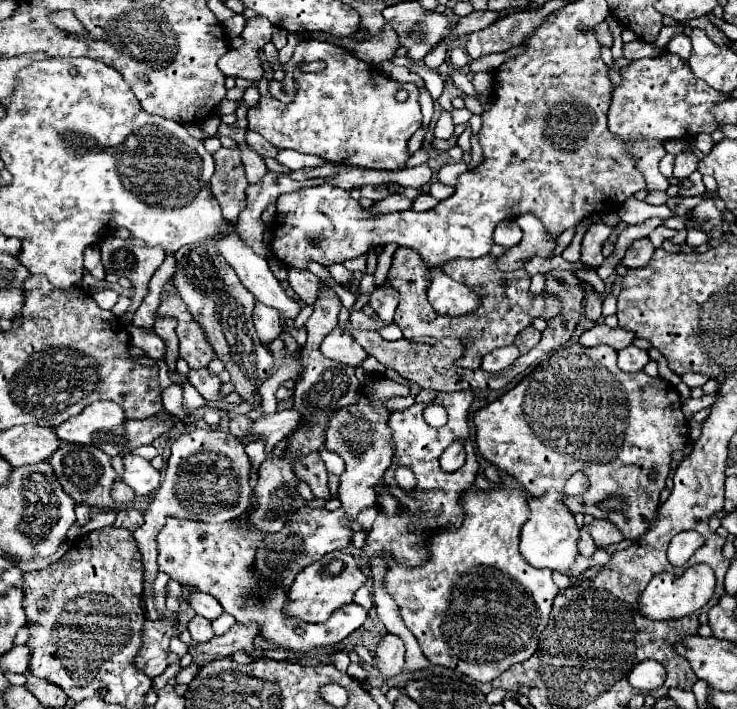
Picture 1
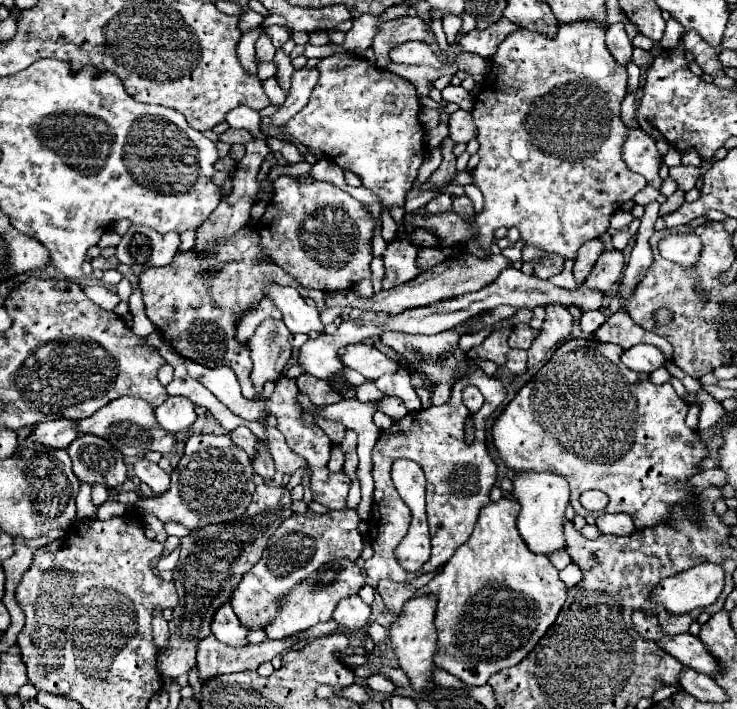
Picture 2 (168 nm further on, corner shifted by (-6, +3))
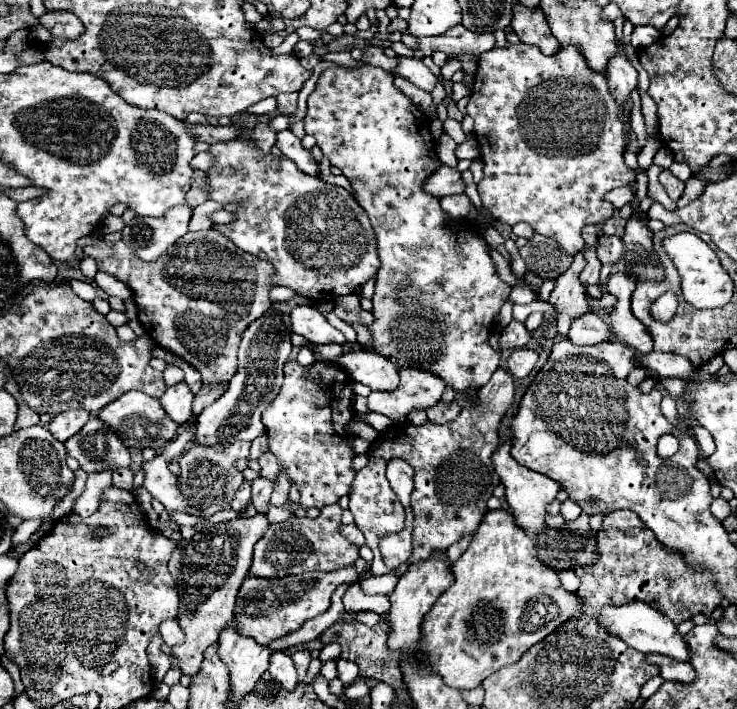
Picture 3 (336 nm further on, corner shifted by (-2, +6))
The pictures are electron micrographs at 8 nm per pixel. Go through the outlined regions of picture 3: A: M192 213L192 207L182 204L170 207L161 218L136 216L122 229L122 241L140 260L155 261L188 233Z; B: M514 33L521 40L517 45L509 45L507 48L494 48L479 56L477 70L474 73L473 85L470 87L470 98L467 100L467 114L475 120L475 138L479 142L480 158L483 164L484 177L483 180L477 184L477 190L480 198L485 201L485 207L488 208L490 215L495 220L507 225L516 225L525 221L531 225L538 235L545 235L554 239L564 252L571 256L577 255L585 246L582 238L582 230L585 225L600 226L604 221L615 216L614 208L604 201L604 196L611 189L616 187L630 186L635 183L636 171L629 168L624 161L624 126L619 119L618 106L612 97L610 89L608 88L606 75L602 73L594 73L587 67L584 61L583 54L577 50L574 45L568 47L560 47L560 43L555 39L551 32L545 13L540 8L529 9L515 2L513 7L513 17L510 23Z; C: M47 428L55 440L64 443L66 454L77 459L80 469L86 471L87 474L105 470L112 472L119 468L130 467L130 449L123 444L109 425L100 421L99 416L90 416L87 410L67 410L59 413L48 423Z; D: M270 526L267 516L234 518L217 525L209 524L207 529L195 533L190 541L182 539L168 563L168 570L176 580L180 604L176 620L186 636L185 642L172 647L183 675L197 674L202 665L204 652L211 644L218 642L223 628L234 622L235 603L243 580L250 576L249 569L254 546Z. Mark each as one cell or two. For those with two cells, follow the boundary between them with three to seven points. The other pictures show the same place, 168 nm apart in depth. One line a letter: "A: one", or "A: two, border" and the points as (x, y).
A: one
B: two, border (521, 42), (533, 44), (544, 54), (548, 55), (554, 54), (560, 47)
C: two, border (90, 416), (86, 423), (64, 443)
D: one

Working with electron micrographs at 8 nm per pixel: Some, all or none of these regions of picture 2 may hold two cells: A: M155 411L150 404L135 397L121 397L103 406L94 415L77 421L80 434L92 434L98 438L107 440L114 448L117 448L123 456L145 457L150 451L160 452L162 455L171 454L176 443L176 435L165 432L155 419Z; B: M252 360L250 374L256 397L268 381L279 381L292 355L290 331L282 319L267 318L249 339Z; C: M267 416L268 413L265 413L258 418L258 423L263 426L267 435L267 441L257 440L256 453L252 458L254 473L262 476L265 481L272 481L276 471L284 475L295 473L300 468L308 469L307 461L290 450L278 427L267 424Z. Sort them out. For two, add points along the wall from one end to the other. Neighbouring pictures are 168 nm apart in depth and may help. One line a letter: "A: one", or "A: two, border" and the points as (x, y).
A: one
B: one
C: two, border (267, 441), (267, 447), (276, 470)

